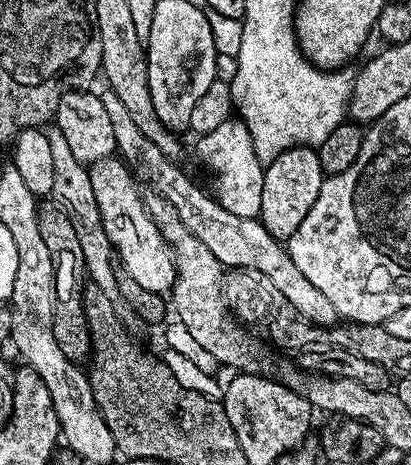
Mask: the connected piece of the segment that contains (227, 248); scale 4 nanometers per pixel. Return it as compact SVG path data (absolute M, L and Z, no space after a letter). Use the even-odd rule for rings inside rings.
M107 90L102 93L101 99L105 110L109 110L109 122L113 122L118 155L128 165L140 164L161 187L172 188L183 196L188 195L174 197L175 210L187 229L197 238L201 238L205 246L209 246L209 250L223 264L224 269L261 270L261 274L265 274L265 278L269 278L269 282L273 282L273 286L277 286L277 290L281 290L281 294L285 294L285 298L289 298L289 302L293 302L293 306L297 306L297 310L301 310L301 314L305 314L305 318L309 318L316 326L331 326L340 319L337 310L333 310L333 302L329 302L329 298L325 298L325 294L321 294L321 290L317 290L313 282L309 282L309 278L305 278L305 274L301 274L301 270L293 266L286 247L276 236L269 234L269 230L265 230L262 220L241 218L241 214L233 214L228 208L221 206L214 195L191 192L190 182L183 180L182 174L171 165L174 163L168 156L161 154L161 150L157 150L157 146L153 146L153 142L149 142L149 138L141 134L141 129L133 123L133 118L130 117L129 110L125 110L121 98Z

